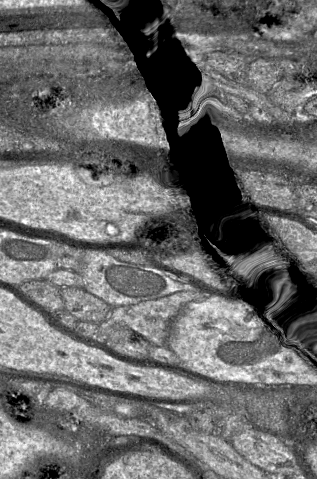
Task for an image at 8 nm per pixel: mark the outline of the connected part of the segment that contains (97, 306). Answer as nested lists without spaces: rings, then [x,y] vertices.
[[[80,287],[61,288],[61,295],[65,303],[65,310],[75,316],[78,321],[101,323],[111,312],[105,301]]]

